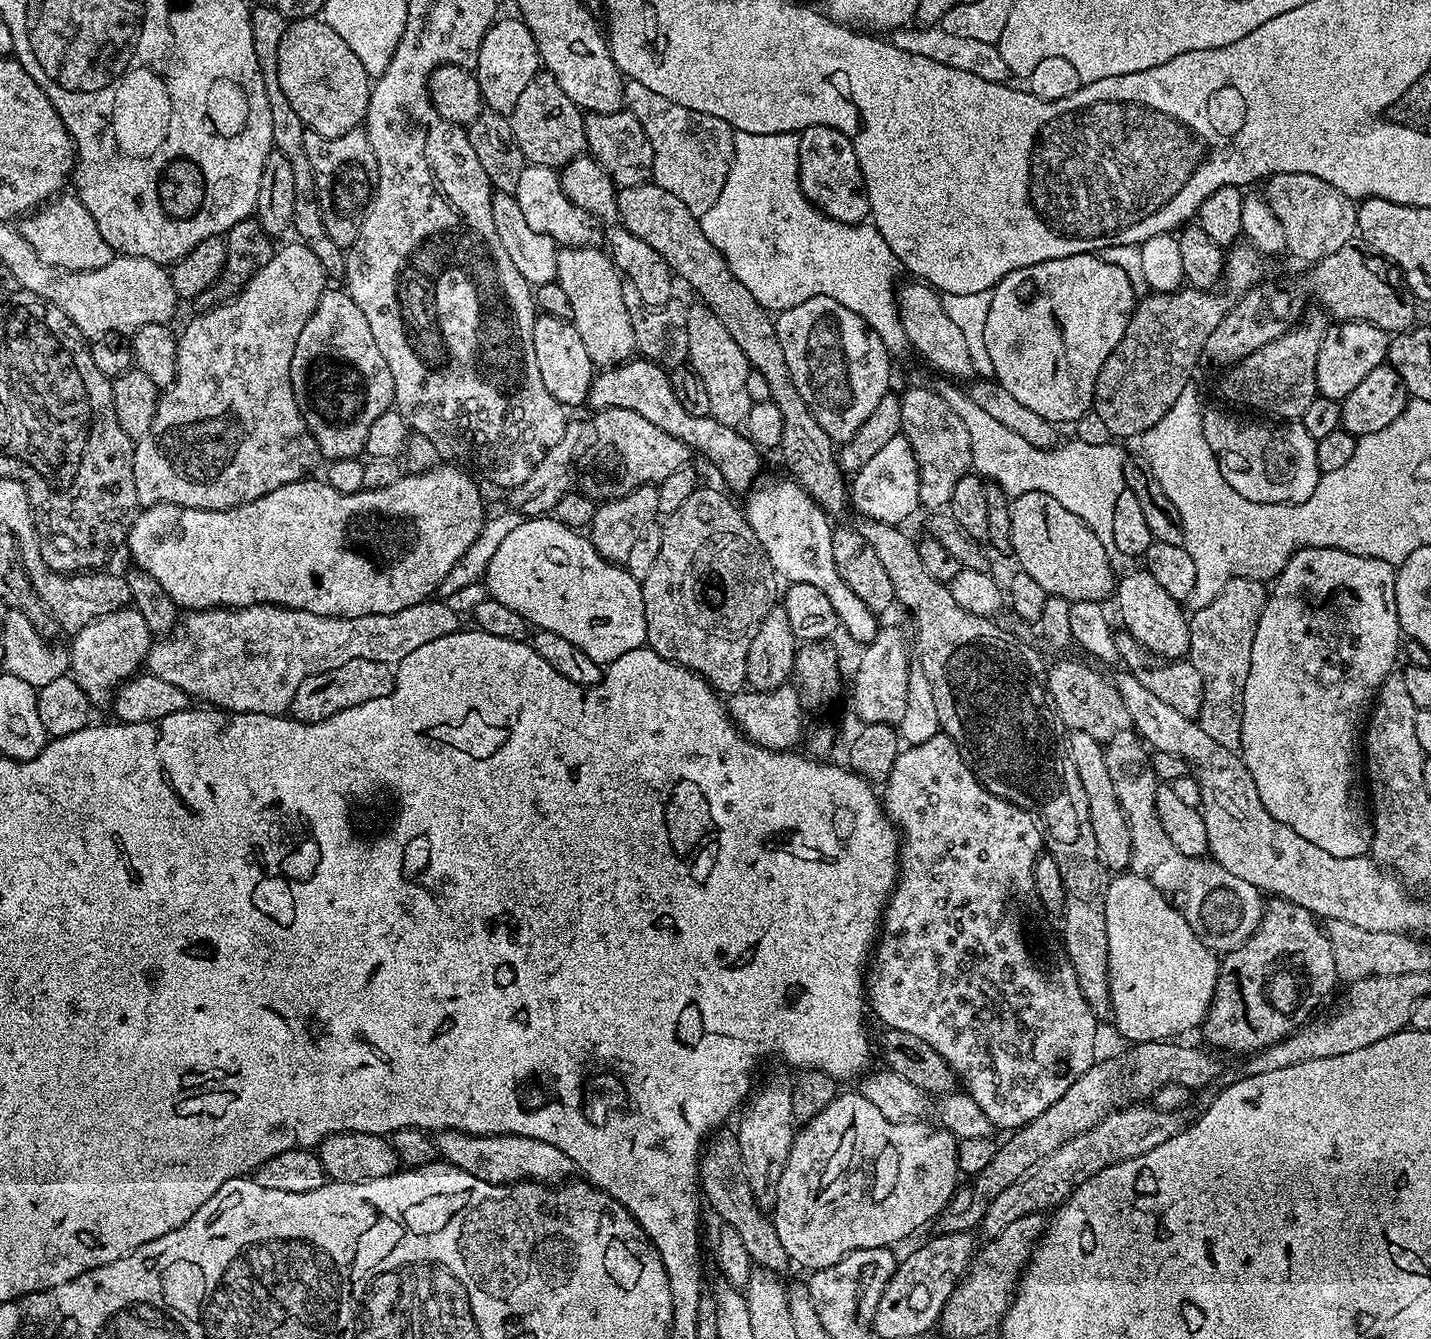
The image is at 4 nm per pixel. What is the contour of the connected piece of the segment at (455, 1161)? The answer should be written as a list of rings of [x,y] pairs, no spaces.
[[[469,1132],[435,1133],[436,1151],[447,1163],[482,1178],[482,1182],[491,1184],[514,1184],[532,1181],[538,1184],[555,1185],[564,1182],[574,1172],[574,1165],[562,1150],[550,1146],[541,1140],[525,1136],[471,1136]]]

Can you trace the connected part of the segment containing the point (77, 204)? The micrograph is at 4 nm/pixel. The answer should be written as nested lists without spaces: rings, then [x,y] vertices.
[[[74,194],[64,195],[59,195],[21,217],[18,222],[19,232],[26,238],[30,246],[33,246],[38,258],[52,268],[85,272],[109,265],[116,253],[102,238],[94,218]]]

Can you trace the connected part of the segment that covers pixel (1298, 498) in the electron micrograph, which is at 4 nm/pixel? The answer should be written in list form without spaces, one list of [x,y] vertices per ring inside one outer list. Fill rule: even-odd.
[[[1205,411],[1202,434],[1210,442],[1216,459],[1215,467],[1222,470],[1222,478],[1250,502],[1259,504],[1301,504],[1314,494],[1321,478],[1316,440],[1306,434],[1299,422],[1264,422],[1243,428],[1236,416],[1228,412]]]

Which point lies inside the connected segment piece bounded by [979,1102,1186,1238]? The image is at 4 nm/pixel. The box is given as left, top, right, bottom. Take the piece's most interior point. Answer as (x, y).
(1127, 1132)

